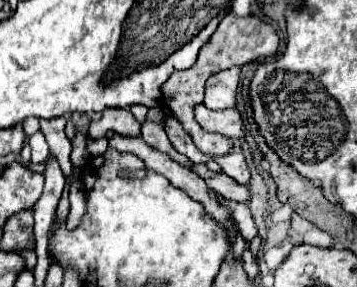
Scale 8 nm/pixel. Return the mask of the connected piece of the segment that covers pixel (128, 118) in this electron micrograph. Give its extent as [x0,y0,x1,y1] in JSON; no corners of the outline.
[88,109,140,139]

